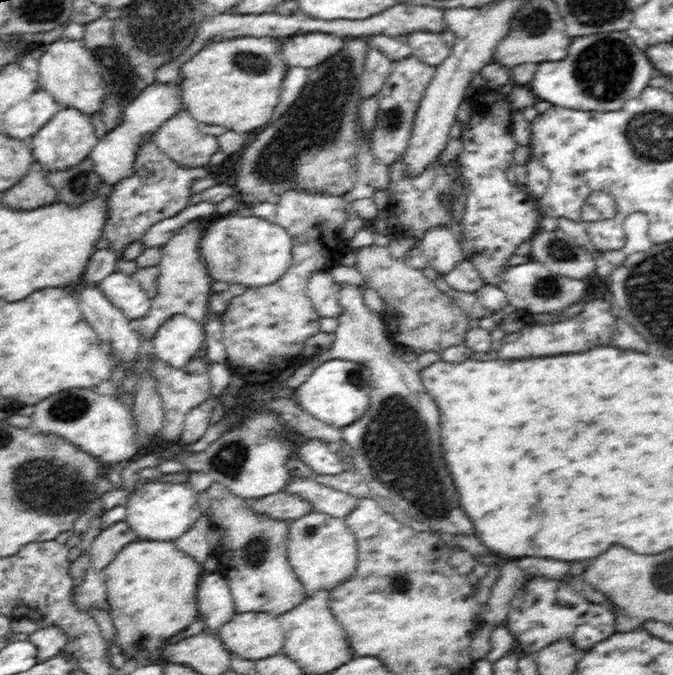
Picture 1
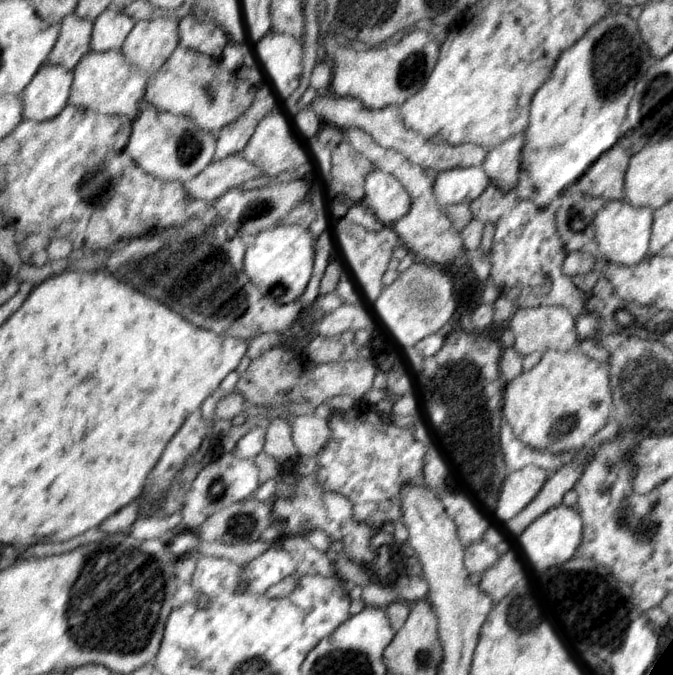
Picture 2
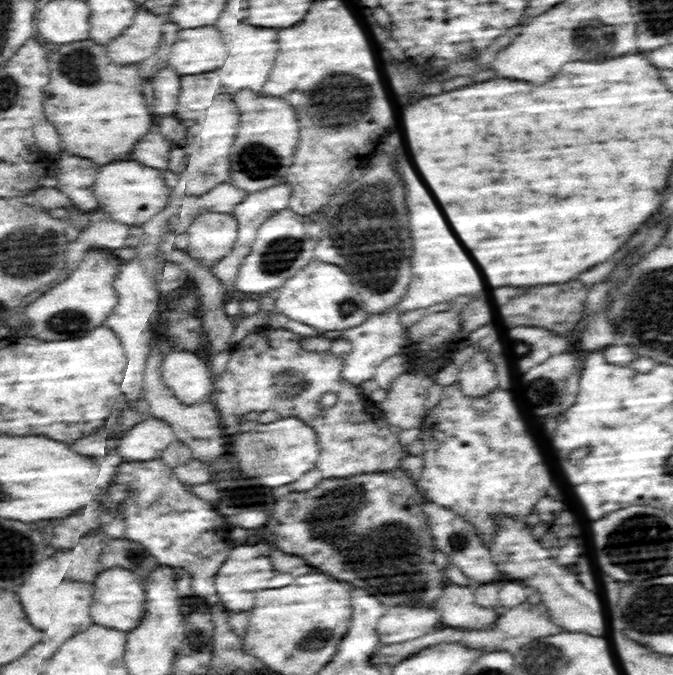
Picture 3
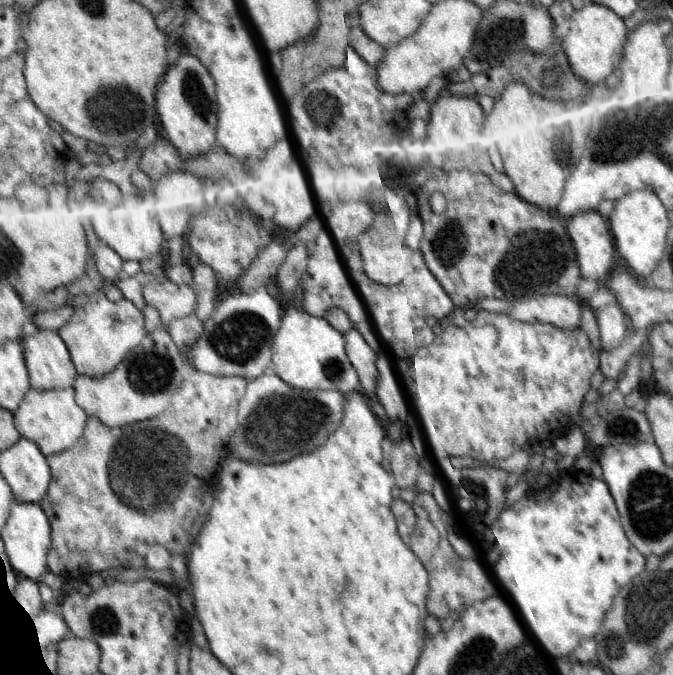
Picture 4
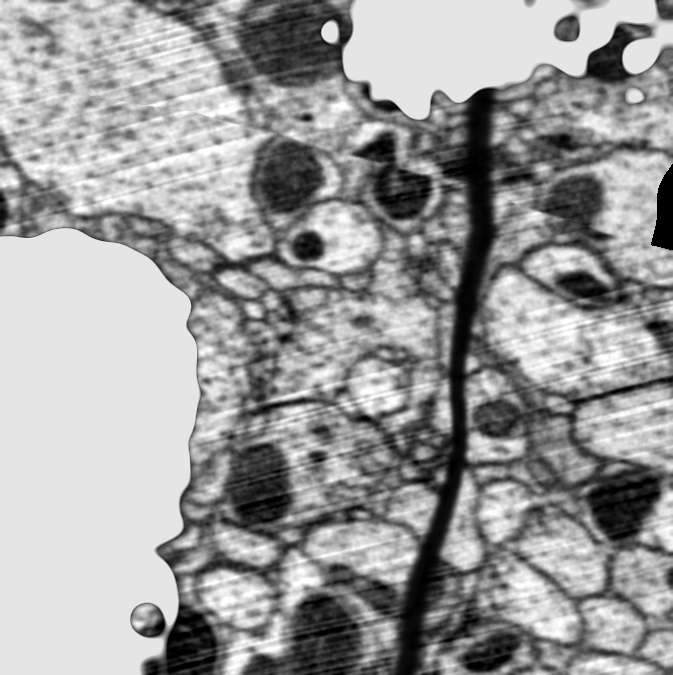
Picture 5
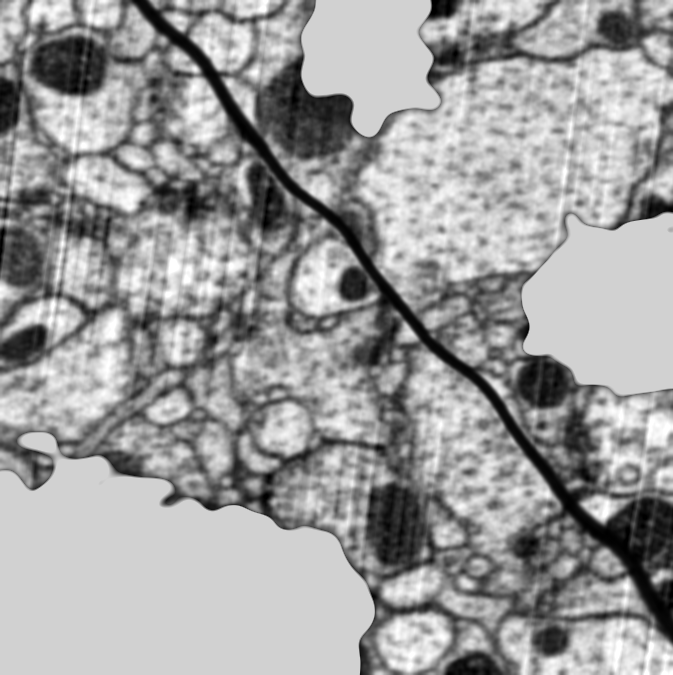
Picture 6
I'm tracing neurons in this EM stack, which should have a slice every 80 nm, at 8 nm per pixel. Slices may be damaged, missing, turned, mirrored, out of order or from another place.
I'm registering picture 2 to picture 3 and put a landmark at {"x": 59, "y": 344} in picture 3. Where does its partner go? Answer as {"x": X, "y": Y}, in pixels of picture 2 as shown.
{"x": 436, "y": 71}

